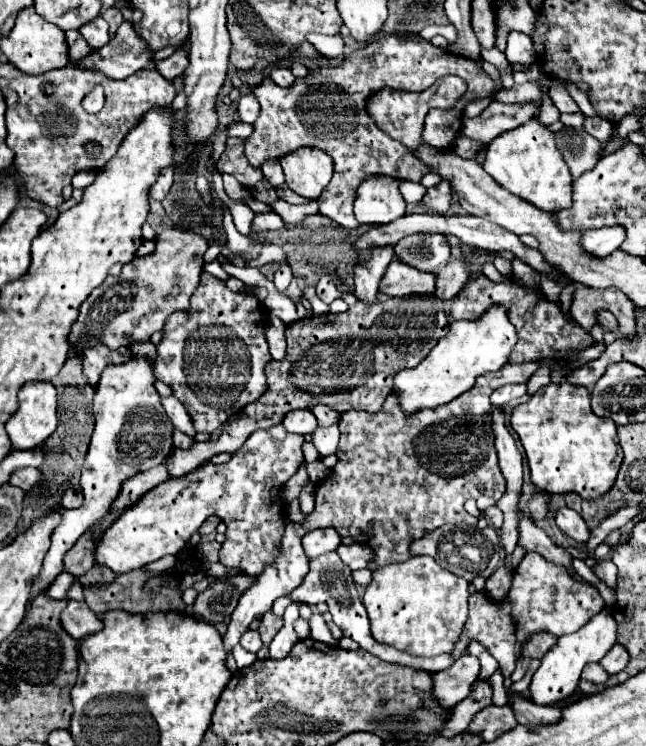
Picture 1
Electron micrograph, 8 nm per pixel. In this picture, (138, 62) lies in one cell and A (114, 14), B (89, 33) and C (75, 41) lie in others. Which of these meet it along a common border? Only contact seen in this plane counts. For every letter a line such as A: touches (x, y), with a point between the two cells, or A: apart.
A: touches (117, 27)
B: touches (105, 45)
C: touches (83, 57)

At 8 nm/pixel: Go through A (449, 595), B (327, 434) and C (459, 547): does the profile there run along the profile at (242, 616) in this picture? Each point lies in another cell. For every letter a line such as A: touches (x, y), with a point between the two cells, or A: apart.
A: touches (391, 563)
B: touches (339, 438)
C: touches (438, 528)

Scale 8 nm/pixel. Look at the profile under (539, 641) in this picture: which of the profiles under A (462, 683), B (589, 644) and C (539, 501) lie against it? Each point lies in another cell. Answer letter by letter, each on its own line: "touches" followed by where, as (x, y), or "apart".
A: apart
B: touches (549, 649)
C: apart

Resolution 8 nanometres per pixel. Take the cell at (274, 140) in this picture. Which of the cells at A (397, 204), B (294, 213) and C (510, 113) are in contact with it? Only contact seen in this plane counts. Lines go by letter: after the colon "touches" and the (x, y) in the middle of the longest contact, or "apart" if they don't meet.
A: touches (360, 185)
B: touches (318, 205)
C: touches (516, 103)

